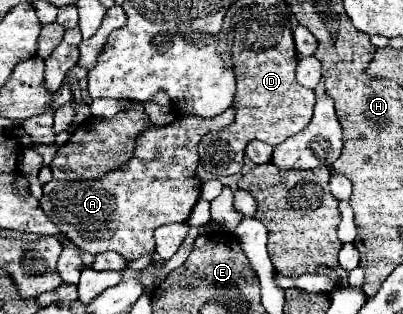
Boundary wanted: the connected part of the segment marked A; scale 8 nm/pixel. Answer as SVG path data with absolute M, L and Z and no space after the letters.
M231 106L223 116L217 116L215 120L199 120L199 116L185 116L177 118L169 126L151 126L143 136L137 138L137 146L133 152L133 158L121 168L107 172L103 178L97 180L51 180L43 184L43 196L39 200L41 210L49 216L53 224L59 226L59 230L69 236L69 240L85 250L85 252L101 252L101 250L115 250L121 256L133 258L143 256L149 252L149 232L163 224L171 222L187 222L197 198L199 188L191 182L195 176L199 156L197 156L197 144L207 132L223 130L235 120L235 108Z

